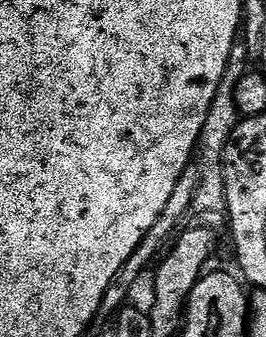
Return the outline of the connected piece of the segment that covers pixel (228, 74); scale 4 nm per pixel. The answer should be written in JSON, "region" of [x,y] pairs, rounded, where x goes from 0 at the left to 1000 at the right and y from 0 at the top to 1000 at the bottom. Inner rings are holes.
{"region":[[[883,128],[857,196],[842,208],[842,231],[812,267],[812,291],[797,291],[797,315],[782,315],[782,350],[767,362],[759,404],[744,412],[737,442],[741,472],[752,478],[759,513],[752,516],[752,552],[737,552],[737,588],[729,591],[726,626],[748,629],[759,641],[835,641],[850,623],[850,579],[842,576],[842,516],[835,513],[835,472],[842,469],[842,433],[857,433],[872,386],[895,368],[902,353],[887,291],[880,288],[880,258],[902,231],[932,208],[932,169],[925,160],[925,134]]]}

